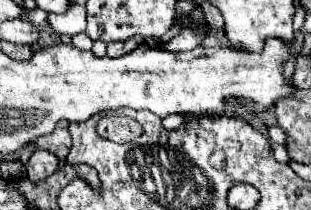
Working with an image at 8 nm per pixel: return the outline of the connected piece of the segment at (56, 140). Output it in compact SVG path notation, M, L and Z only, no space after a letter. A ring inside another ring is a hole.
M54 128L54 132L46 138L40 138L40 142L32 142L34 148L44 148L52 154L56 154L60 160L68 156L72 140L70 140L70 132L68 128Z

